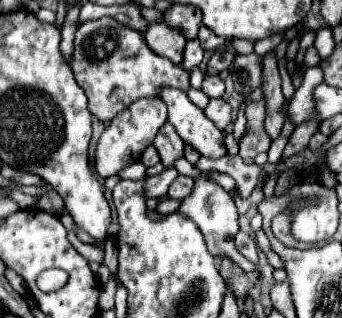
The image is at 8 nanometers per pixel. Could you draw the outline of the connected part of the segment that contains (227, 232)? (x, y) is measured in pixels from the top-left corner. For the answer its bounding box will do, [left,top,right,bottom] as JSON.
[177,178,257,272]

